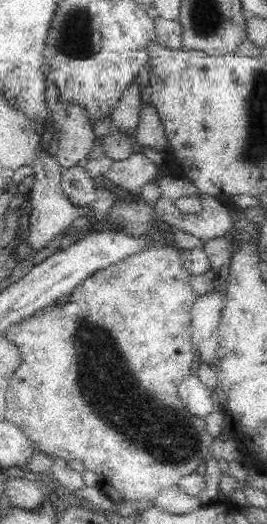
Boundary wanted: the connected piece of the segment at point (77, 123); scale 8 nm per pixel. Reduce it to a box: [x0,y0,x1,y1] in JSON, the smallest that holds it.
[45,77,98,170]

